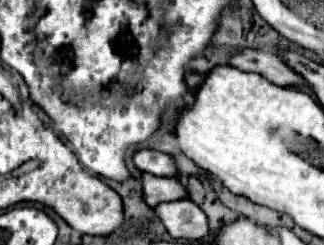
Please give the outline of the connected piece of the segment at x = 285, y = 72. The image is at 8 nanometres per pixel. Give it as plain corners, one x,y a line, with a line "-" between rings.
244,48
242,52
230,56
230,62
244,72
262,74
264,78
268,78
278,86
296,86
302,82
302,78
294,70
290,70
280,56
270,54
266,50

